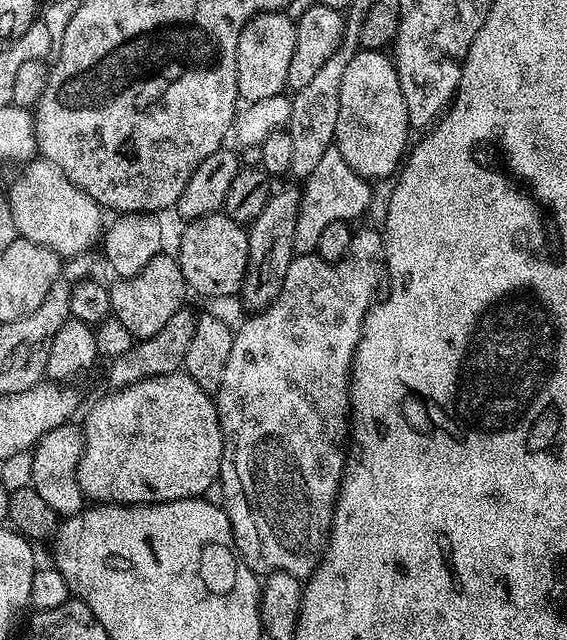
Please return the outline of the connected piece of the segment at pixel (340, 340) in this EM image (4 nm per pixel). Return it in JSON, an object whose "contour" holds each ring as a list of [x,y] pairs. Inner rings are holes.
{"contour":[[[377,228],[364,229],[365,230],[358,229],[356,233],[354,233],[353,239],[351,240],[351,248],[347,252],[347,256],[338,262],[328,262],[327,260],[323,260],[315,252],[311,254],[297,254],[296,257],[294,257],[291,268],[287,268],[287,280],[283,280],[283,288],[279,292],[277,299],[274,300],[265,310],[249,316],[249,319],[247,319],[241,327],[239,325],[236,327],[233,335],[231,357],[227,360],[227,368],[223,371],[223,384],[217,389],[215,395],[217,415],[219,416],[221,435],[223,436],[223,460],[221,461],[221,477],[219,479],[219,490],[221,486],[222,498],[220,498],[220,501],[223,503],[223,509],[227,512],[227,516],[231,520],[231,532],[233,533],[233,539],[237,545],[238,554],[241,555],[241,559],[247,564],[247,568],[251,568],[253,573],[258,576],[268,576],[278,570],[279,572],[287,572],[291,576],[304,580],[312,574],[321,555],[325,553],[326,546],[329,544],[329,533],[331,532],[331,524],[333,523],[333,509],[337,503],[337,493],[341,487],[341,477],[345,471],[345,456],[347,453],[347,439],[349,437],[349,371],[353,369],[353,357],[355,356],[355,348],[359,344],[359,336],[361,335],[361,329],[363,328],[363,320],[367,316],[369,307],[374,305],[375,302],[373,293],[376,292],[377,285],[379,285],[380,282],[383,282],[383,275],[387,270],[385,265],[385,239],[382,231]]]}

